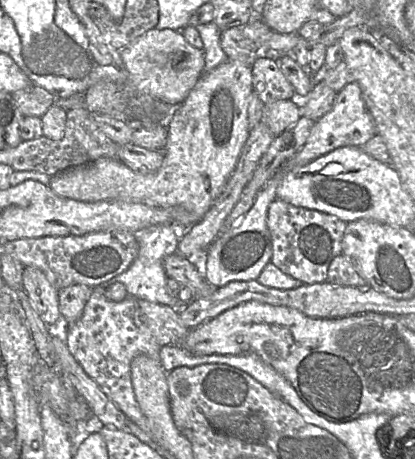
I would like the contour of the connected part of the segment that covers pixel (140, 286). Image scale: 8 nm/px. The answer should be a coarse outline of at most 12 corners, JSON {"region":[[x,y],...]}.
{"region":[[170,224],[134,234],[139,246],[127,270],[120,282],[131,297],[184,308],[169,293],[163,260],[181,235]]}

